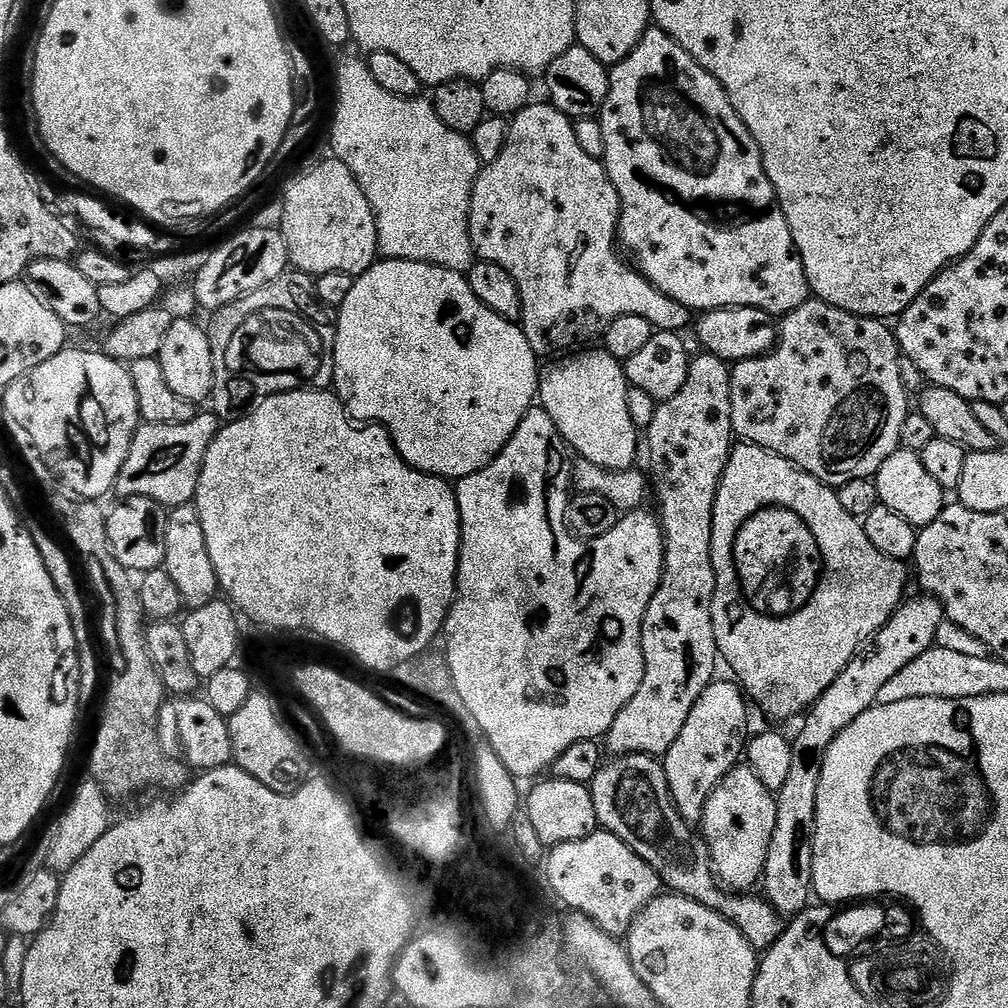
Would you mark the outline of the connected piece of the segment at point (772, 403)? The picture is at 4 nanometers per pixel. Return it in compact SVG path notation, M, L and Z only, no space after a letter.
M809 298L802 306L798 306L793 312L789 312L778 324L776 344L771 352L758 358L741 360L731 369L732 381L730 382L730 410L732 411L732 430L741 441L757 444L759 448L765 448L767 452L778 454L786 458L804 472L809 472L814 478L818 478L821 484L838 489L846 482L854 482L854 478L872 478L876 471L900 448L900 435L902 434L902 422L906 422L910 411L910 394L902 386L902 374L898 371L898 362L902 355L900 346L896 342L896 333L888 328L883 319L871 316L855 316L841 308L830 306L824 300Z

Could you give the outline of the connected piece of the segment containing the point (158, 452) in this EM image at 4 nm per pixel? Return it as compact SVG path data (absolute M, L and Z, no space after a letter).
M211 410L197 411L196 416L182 426L141 423L134 434L130 454L126 454L126 462L122 462L122 470L116 479L115 495L118 494L120 498L150 498L169 510L193 503L206 450L210 450L210 442L214 442L221 427L220 417Z

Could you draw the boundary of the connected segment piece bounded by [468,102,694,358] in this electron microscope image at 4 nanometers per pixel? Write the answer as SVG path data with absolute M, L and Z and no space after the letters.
M529 103L528 107L511 117L502 154L480 169L468 215L472 249L477 257L502 266L518 286L518 294L522 298L522 314L518 323L524 329L526 342L530 342L540 358L568 354L587 345L584 344L587 340L599 341L610 322L626 314L646 318L657 332L683 333L684 327L693 323L693 309L662 294L631 263L623 264L616 253L620 199L603 163L590 158L590 154L578 146L576 126L569 117L561 114L551 103L536 103Z

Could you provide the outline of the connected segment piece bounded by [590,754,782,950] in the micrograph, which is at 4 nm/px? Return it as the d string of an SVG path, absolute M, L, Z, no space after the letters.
M634 754L633 756L617 756L609 759L600 767L596 777L591 782L592 797L594 798L594 810L596 811L596 823L603 831L622 838L638 858L645 860L665 885L668 884L673 893L688 896L695 904L706 906L718 914L722 914L733 926L750 942L750 946L757 950L767 950L772 947L782 931L782 917L779 912L772 909L763 895L757 894L730 894L729 889L723 887L716 878L716 872L712 868L712 859L708 843L703 835L693 825L685 822L678 806L672 800L672 795L666 782L664 765L657 757Z

